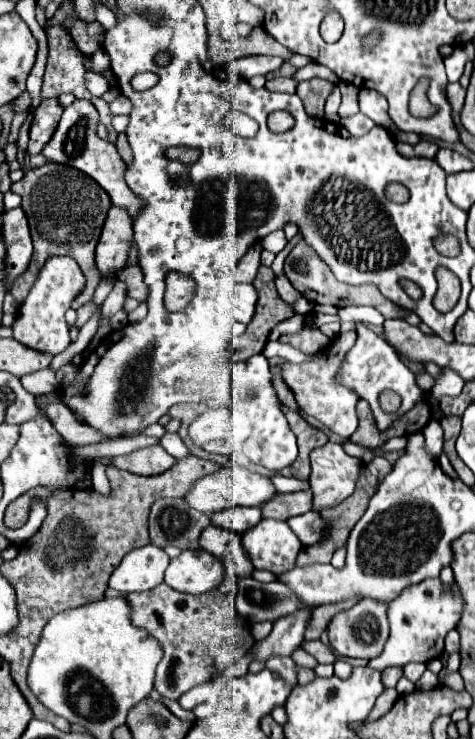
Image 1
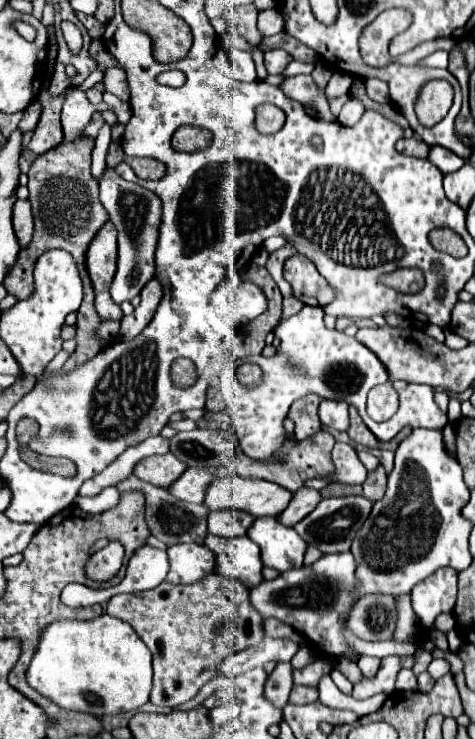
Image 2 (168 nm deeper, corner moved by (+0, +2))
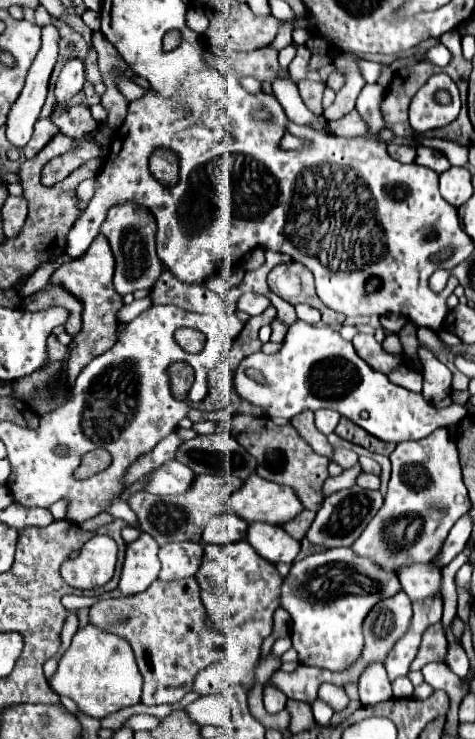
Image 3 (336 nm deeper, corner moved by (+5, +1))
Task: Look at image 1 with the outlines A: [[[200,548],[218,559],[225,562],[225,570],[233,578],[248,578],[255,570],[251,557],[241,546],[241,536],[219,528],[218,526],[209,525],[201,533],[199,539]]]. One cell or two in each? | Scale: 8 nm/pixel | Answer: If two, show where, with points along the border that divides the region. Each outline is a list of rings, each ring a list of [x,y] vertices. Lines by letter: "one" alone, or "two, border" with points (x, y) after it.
A: one

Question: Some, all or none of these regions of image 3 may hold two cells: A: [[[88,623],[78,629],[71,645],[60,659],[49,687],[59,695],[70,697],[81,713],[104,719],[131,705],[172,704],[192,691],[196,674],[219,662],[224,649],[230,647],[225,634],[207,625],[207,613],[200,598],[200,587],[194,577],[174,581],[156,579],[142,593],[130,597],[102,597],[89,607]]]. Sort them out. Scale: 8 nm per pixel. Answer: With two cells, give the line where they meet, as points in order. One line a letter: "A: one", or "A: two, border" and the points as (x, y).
A: two, border (88, 624), (92, 624), (107, 632), (112, 632), (129, 644), (142, 677), (141, 702)

